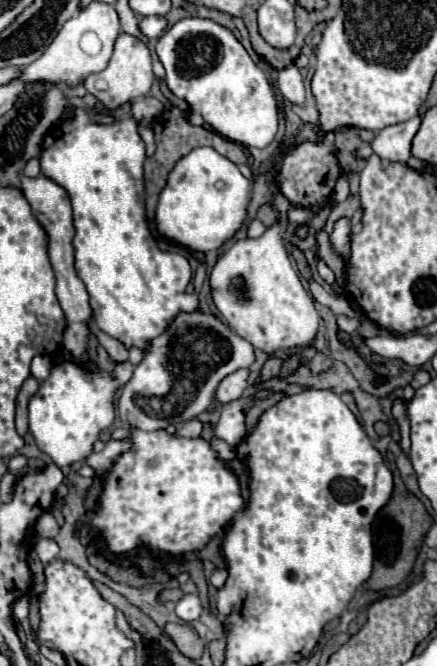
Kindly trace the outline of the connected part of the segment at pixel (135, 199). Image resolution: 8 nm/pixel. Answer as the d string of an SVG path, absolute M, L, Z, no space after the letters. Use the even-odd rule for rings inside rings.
M96 102L94 112L110 116L114 120L110 124L94 122L88 108L72 108L72 116L46 134L38 160L42 174L62 186L70 196L76 230L72 240L74 268L90 296L94 324L102 332L120 340L126 348L138 346L140 350L146 350L150 338L154 338L154 334L162 334L162 330L166 330L166 322L170 322L178 310L198 310L198 298L194 294L184 294L192 278L188 260L176 252L162 252L148 230L144 212L146 148L138 134L138 122L134 120L130 106L132 102L126 102L114 112L108 112L102 102Z

